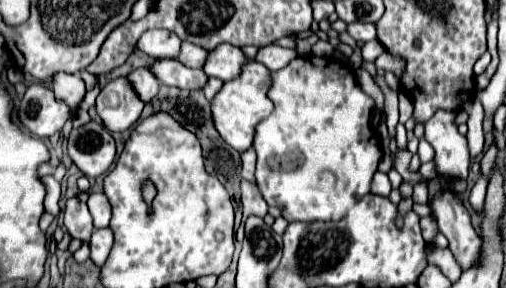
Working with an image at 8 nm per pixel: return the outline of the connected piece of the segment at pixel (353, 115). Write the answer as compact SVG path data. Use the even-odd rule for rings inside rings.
M314 54L312 56L298 56L288 66L284 66L282 70L270 72L270 76L272 76L272 84L270 84L270 90L268 90L268 98L274 102L274 110L272 110L272 114L268 118L264 118L256 126L254 144L252 144L252 148L258 154L258 162L256 162L256 186L258 186L260 194L262 194L262 198L268 202L268 206L280 208L282 218L286 222L314 222L314 220L328 222L328 220L342 220L346 216L348 206L370 192L372 176L378 170L378 162L382 160L380 138L378 138L376 132L372 134L372 128L370 128L370 116L372 116L372 110L374 110L374 100L360 88L358 80L356 80L356 74L350 70L350 66L346 66L346 62L342 62L342 60L334 58L334 56L330 56L330 58L320 58L320 56L314 56Z

